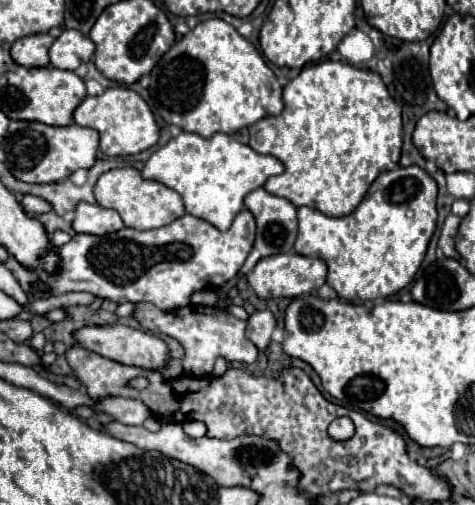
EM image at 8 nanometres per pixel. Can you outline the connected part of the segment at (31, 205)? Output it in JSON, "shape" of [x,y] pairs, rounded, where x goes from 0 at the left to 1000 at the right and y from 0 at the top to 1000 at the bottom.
{"shape":[[[51,386],[51,394],[42,398],[42,410],[46,410],[51,422],[59,422],[59,426],[101,422],[101,418],[105,418],[105,402],[97,402],[93,394],[80,394],[76,386]]]}

